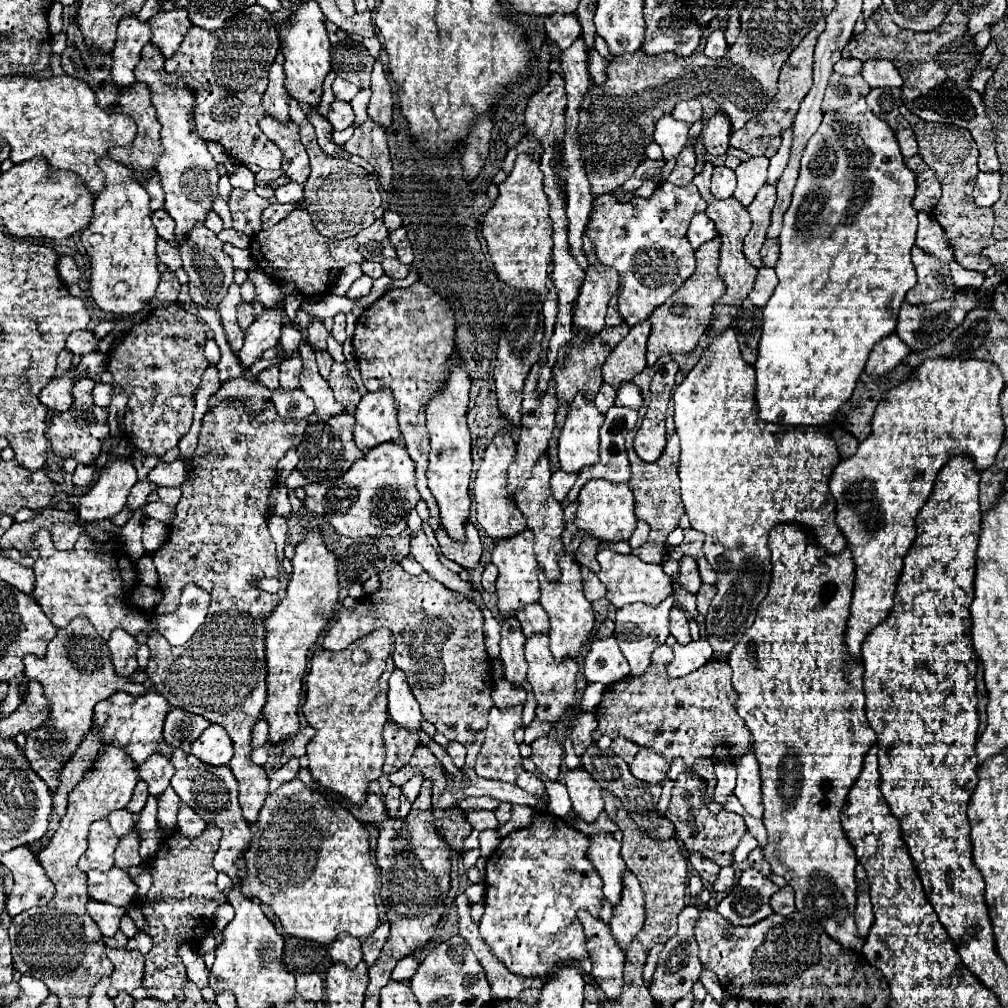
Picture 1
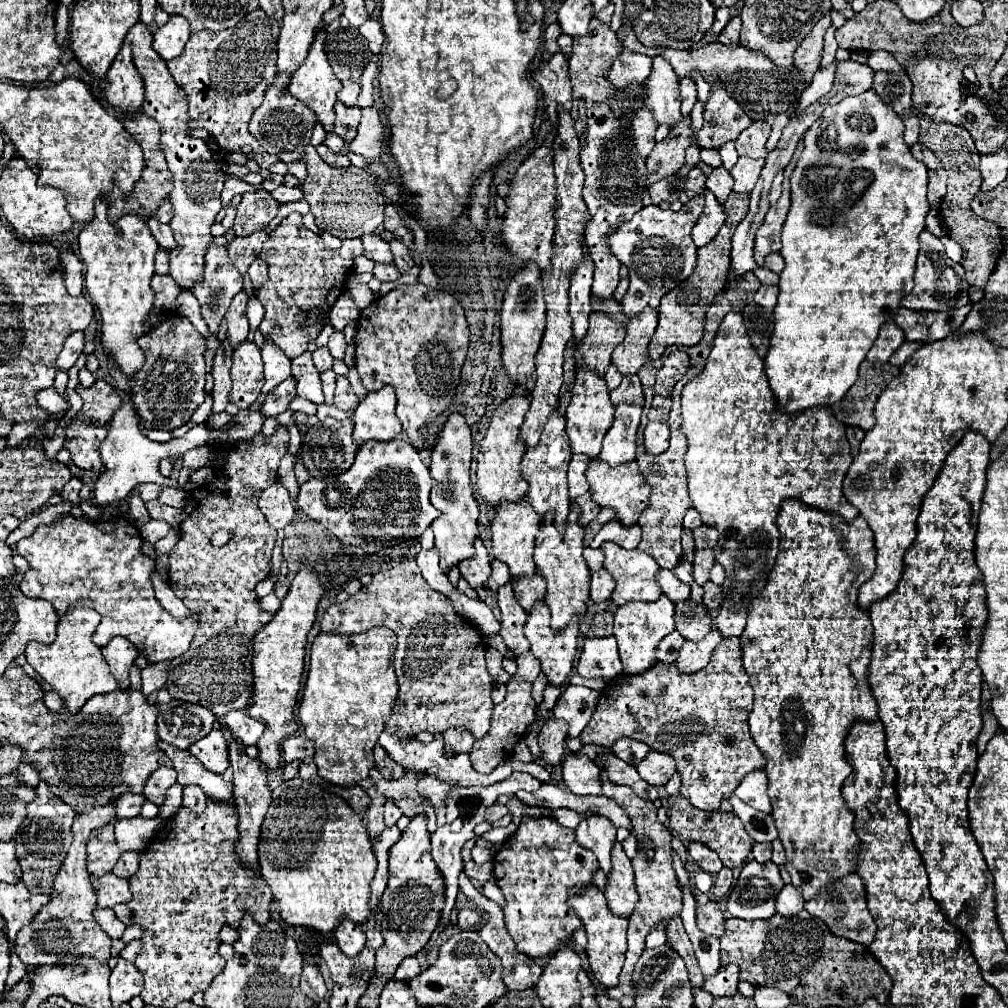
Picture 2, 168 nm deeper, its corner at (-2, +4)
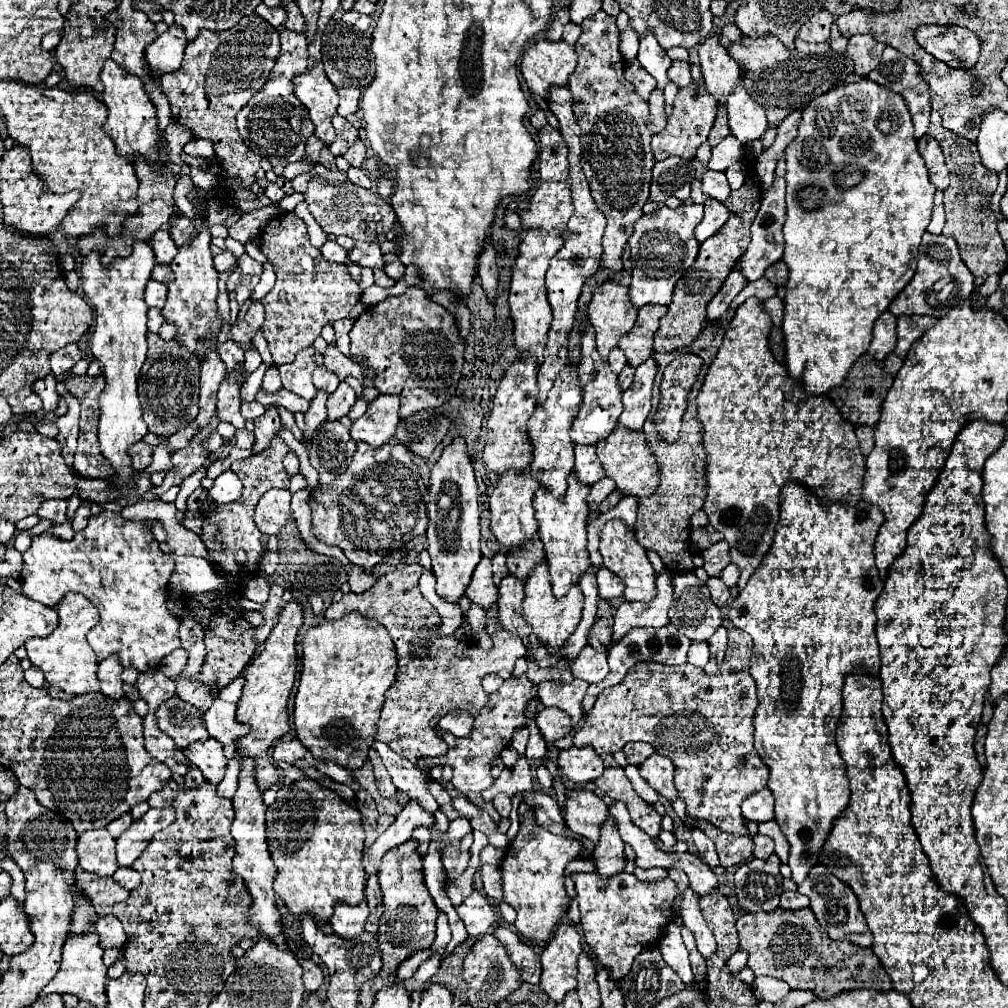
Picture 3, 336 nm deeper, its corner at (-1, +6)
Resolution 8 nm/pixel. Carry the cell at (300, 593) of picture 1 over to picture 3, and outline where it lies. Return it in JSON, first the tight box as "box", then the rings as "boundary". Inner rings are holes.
{"box":[234,602,302,792],"boundary":[[[288,602],[278,616],[278,624],[272,628],[268,640],[262,644],[260,654],[252,660],[246,670],[246,686],[238,702],[236,718],[250,726],[250,734],[242,736],[234,748],[240,758],[252,758],[256,764],[256,784],[260,792],[272,788],[278,782],[278,768],[272,764],[272,744],[280,740],[288,730],[288,696],[296,678],[296,634],[302,624],[302,608],[296,602]]]}

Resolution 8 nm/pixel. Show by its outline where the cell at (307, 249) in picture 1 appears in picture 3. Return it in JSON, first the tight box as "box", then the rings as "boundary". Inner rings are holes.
{"box":[260,212,360,366],"boundary":[[[294,212],[278,214],[278,218],[270,220],[266,230],[262,230],[262,246],[260,246],[260,250],[276,270],[276,286],[272,288],[272,292],[268,292],[260,300],[264,304],[264,316],[266,316],[260,330],[262,330],[264,338],[266,338],[266,342],[268,342],[268,348],[272,352],[272,358],[274,358],[276,366],[280,366],[280,364],[292,362],[294,356],[302,348],[312,346],[312,342],[320,336],[320,332],[322,332],[322,328],[326,324],[334,324],[336,320],[346,318],[350,308],[360,300],[360,286],[350,278],[348,268],[344,264],[328,262],[328,260],[322,258],[320,250],[314,248],[310,244],[310,240],[308,240],[304,220],[300,220]]]}

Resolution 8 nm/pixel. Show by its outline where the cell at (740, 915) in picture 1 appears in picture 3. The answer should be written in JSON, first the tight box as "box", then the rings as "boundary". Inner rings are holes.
{"box":[734,854,782,912],"boundary":[[[772,854],[766,860],[750,860],[734,874],[738,904],[744,912],[772,912],[778,908],[782,888],[780,858]]]}

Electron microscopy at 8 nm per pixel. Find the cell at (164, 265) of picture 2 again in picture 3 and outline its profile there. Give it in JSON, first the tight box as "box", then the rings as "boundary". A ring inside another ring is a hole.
{"box":[152,266,174,284],"boundary":[[[154,266],[152,278],[162,282],[162,284],[170,284],[174,280],[174,272],[170,270],[170,266]]]}

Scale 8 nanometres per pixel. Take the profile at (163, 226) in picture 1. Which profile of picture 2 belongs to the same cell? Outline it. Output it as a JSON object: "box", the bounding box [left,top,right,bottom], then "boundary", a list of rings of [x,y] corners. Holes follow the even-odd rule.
{"box":[147,216,175,250],"boundary":[[[151,216],[147,220],[147,224],[149,224],[149,230],[151,230],[151,234],[155,236],[155,240],[159,242],[161,248],[165,248],[165,250],[173,250],[175,248],[175,238],[173,238],[173,232],[171,232],[169,224],[161,224],[155,216]]]}

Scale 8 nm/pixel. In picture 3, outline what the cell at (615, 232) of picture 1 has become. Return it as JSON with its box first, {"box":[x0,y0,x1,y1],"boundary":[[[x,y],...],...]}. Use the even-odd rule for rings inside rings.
{"box":[630,204,704,308],"boundary":[[[690,204],[690,206],[680,206],[678,210],[672,208],[658,208],[652,214],[646,214],[634,224],[634,234],[630,236],[630,252],[632,252],[632,284],[630,284],[630,300],[636,308],[646,306],[646,304],[670,304],[672,302],[672,292],[676,282],[682,278],[682,274],[694,264],[696,254],[698,254],[698,240],[694,236],[694,228],[700,224],[704,214],[704,208],[700,204]]]}

